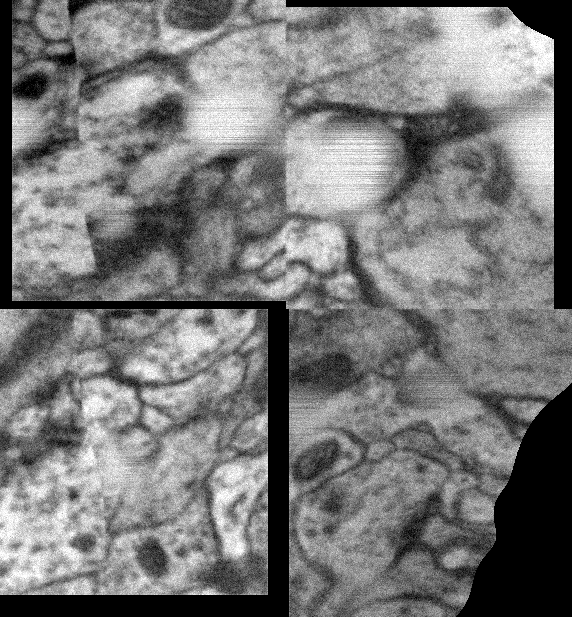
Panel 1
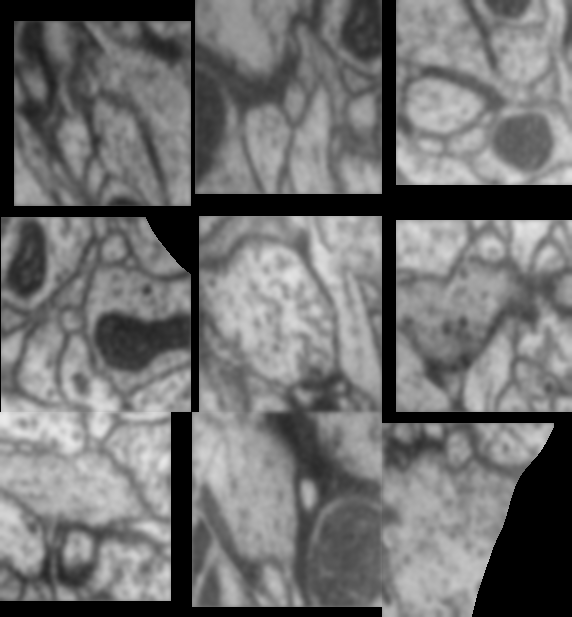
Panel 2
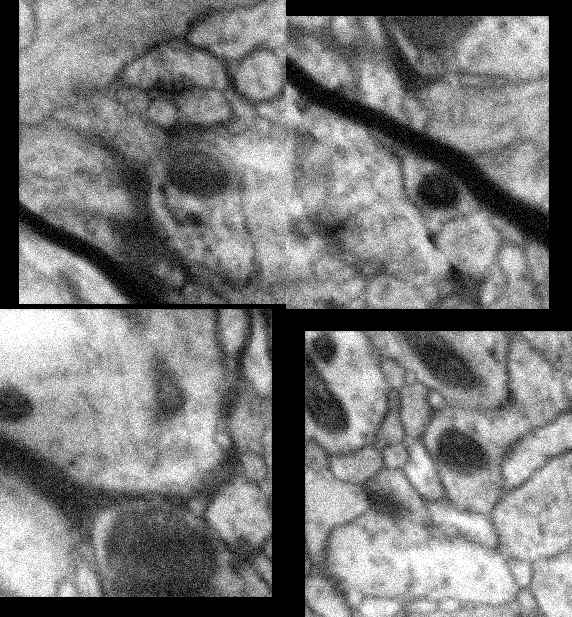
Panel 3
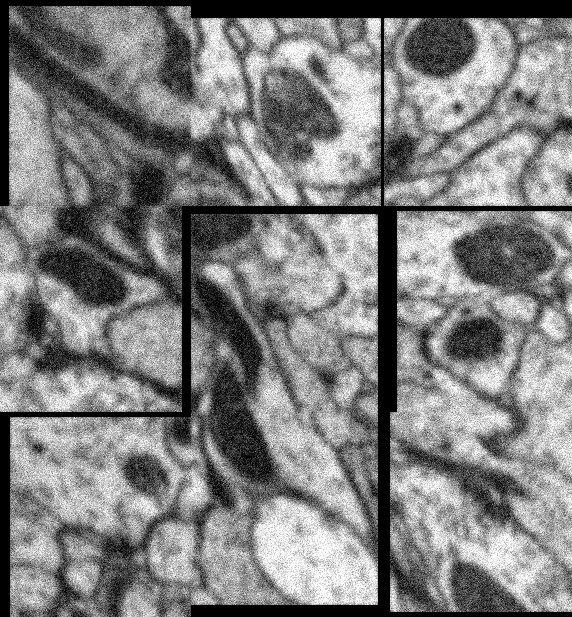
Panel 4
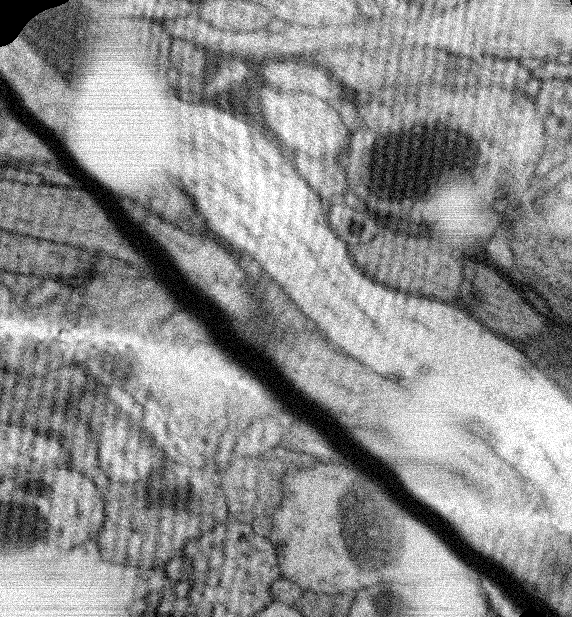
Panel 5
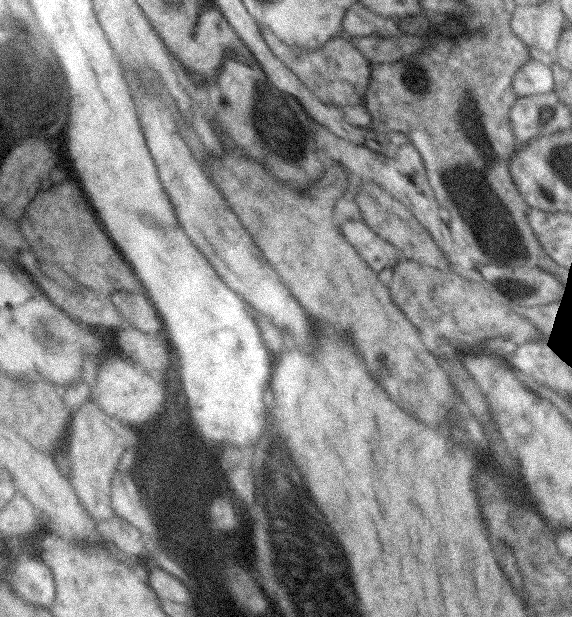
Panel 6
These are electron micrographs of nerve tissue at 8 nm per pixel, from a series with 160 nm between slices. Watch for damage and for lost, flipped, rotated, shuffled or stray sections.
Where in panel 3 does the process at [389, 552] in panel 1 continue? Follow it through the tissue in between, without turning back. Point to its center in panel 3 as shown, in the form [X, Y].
[470, 446]

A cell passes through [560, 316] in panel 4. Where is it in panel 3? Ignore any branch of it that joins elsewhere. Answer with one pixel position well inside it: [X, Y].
[261, 77]

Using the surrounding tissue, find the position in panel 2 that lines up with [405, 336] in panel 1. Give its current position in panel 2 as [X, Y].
[313, 73]

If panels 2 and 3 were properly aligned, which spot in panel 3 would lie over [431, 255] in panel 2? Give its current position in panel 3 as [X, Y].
[510, 51]

